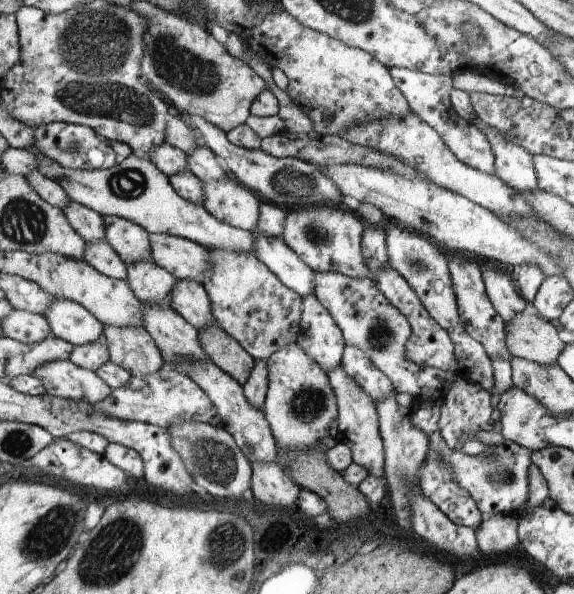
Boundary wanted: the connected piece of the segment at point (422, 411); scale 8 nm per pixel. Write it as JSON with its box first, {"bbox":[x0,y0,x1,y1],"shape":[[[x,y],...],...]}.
{"bbox":[412,399,534,520],"shape":[[[440,399],[435,403],[422,404],[416,409],[412,420],[417,428],[427,432],[427,436],[430,437],[430,449],[437,450],[443,456],[443,462],[451,462],[457,484],[474,497],[478,508],[482,510],[483,519],[489,520],[501,513],[515,514],[523,509],[530,500],[531,468],[534,467],[533,452],[508,439],[504,439],[497,448],[490,448],[486,454],[477,456],[460,452],[459,447],[451,448],[439,428],[442,405],[443,401]]]}

